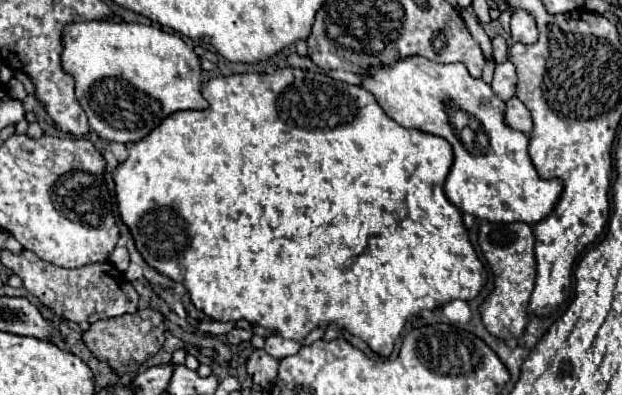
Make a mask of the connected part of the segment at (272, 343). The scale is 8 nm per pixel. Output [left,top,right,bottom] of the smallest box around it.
[263,336,303,360]

